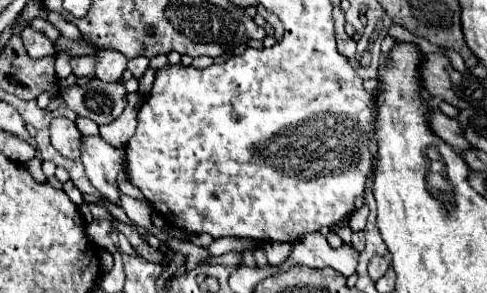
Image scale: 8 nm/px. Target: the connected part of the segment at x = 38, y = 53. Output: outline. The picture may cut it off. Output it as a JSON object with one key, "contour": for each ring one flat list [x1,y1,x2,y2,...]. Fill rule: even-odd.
{"contour":[[26,26,22,32,22,42,26,46,26,52,30,58,44,58,44,56,50,56,56,52,54,44,40,32,36,32,32,26]]}

